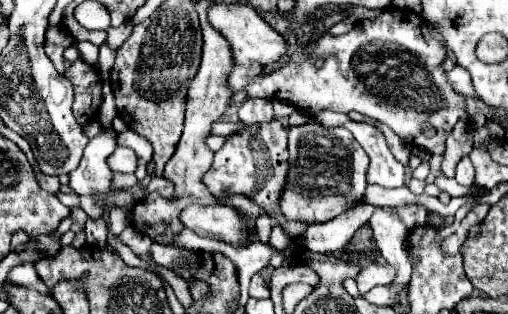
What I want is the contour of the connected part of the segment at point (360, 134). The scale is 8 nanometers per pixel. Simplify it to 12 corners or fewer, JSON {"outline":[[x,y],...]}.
{"outline":[[320,112],[322,126],[344,126],[370,156],[366,182],[404,186],[404,166],[390,152],[384,134],[348,114]]}

